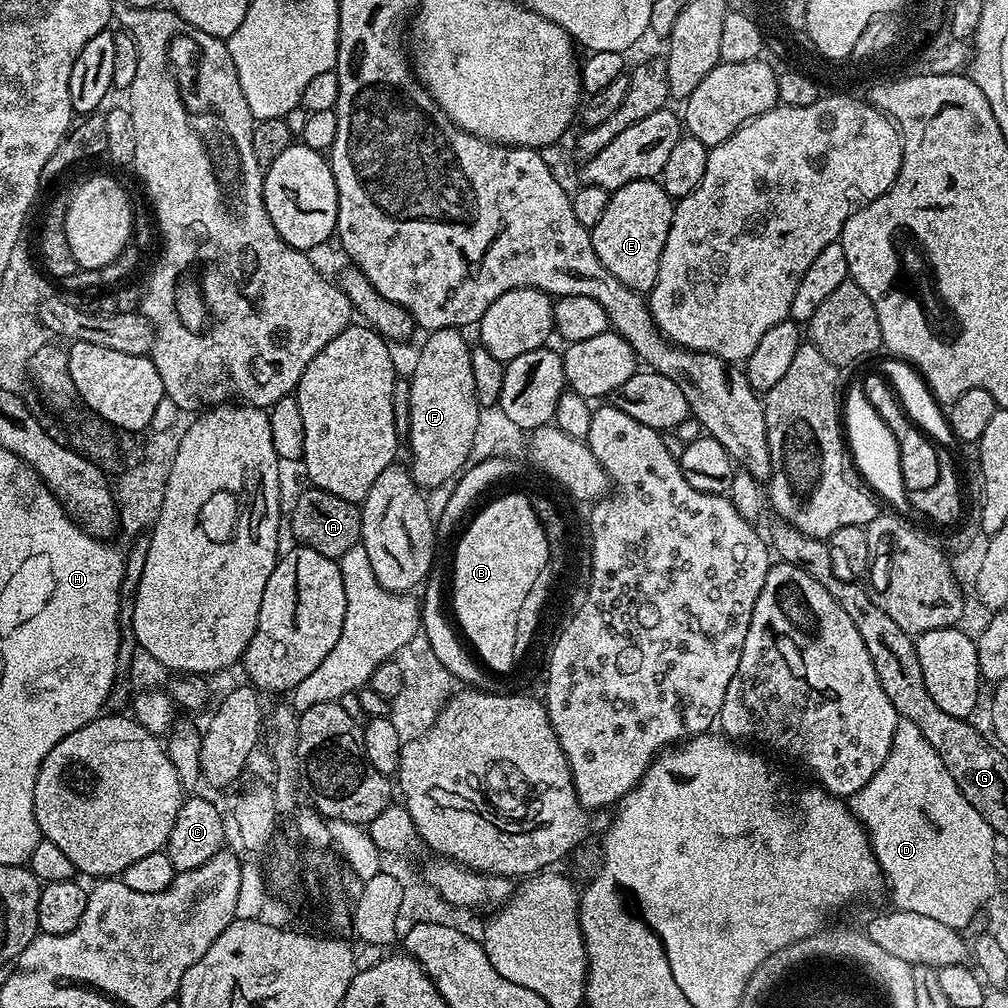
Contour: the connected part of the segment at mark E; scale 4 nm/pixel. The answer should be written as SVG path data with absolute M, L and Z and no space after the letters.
M656 180L626 182L626 186L609 195L606 211L590 231L594 254L598 254L602 266L606 266L618 282L641 294L652 291L658 278L662 246L666 246L666 234L670 234L673 207L673 197L668 196Z

